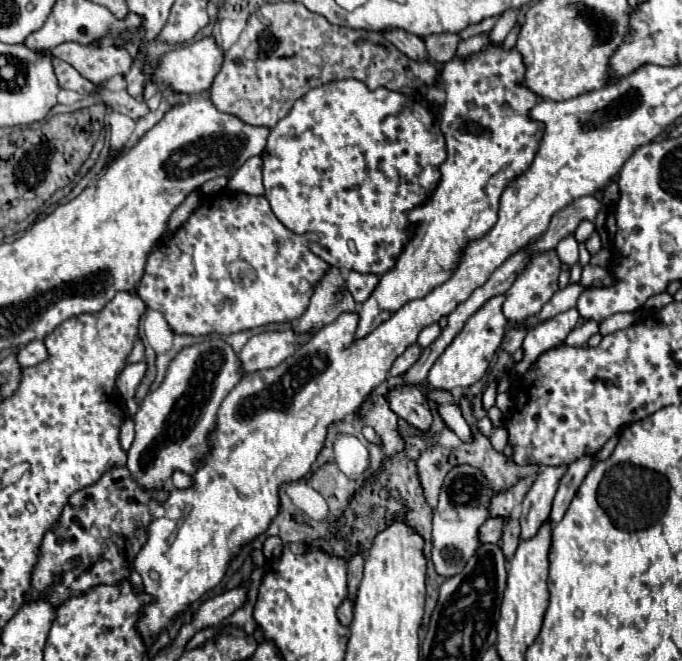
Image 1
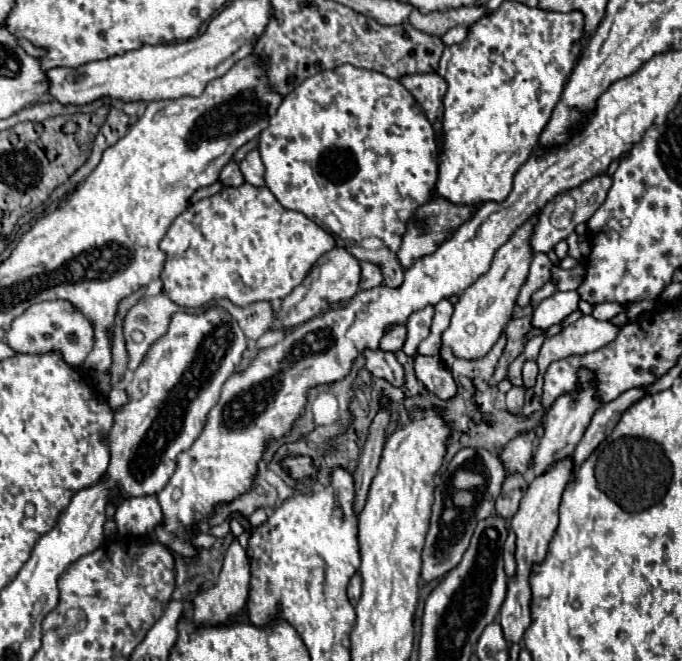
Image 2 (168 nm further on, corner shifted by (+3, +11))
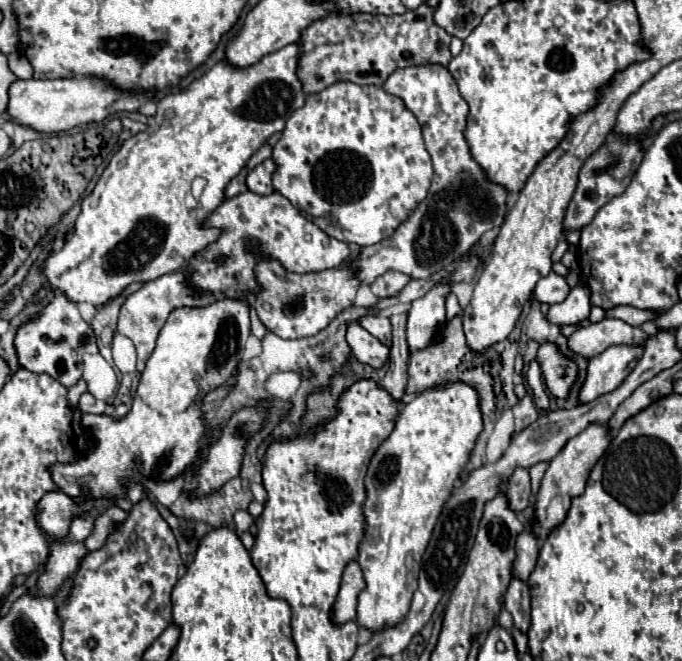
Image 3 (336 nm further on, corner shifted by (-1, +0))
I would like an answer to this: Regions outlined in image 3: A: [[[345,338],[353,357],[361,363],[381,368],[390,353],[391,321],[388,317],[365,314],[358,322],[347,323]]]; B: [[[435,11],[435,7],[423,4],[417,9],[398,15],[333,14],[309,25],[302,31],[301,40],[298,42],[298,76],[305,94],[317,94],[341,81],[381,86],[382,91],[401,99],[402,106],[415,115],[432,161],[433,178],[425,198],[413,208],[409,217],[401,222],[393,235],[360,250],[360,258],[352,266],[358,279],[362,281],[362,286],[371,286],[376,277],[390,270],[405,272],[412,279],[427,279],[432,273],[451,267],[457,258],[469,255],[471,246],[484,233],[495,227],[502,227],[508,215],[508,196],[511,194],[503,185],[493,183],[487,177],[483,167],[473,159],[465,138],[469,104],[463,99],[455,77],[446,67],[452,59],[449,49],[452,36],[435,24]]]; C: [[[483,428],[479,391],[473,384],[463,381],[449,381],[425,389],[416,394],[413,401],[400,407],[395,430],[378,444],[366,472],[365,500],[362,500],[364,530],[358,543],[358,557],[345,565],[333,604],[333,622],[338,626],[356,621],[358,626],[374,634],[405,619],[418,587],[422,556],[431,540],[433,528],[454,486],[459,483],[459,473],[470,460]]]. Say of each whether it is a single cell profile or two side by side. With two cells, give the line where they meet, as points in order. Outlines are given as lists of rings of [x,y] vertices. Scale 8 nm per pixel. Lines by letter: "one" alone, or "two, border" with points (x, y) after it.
A: two, border (358, 321), (366, 330), (389, 346)
B: two, border (445, 66), (437, 62), (425, 62), (400, 67), (381, 85)
C: two, border (356, 560), (360, 567), (364, 586), (357, 596), (355, 620)

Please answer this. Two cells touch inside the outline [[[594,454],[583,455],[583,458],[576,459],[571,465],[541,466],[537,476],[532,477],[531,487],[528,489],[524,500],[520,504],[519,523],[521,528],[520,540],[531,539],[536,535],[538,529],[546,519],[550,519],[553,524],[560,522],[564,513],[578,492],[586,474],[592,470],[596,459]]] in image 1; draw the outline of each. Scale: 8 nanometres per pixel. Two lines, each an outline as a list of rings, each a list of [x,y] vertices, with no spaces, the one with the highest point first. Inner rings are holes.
[[[594,454],[583,455],[583,458],[576,459],[571,465],[567,466],[552,503],[549,519],[553,524],[560,522],[564,517],[564,513],[568,510],[573,497],[576,496],[576,492],[578,492],[578,488],[584,481],[586,474],[596,464],[594,457]]]
[[[564,464],[559,466],[541,466],[537,476],[532,477],[531,487],[528,489],[519,507],[519,523],[521,528],[520,540],[531,539],[533,535],[536,535],[542,523],[550,518],[552,503],[557,493],[560,480],[562,476],[564,476],[566,470],[567,466]]]

